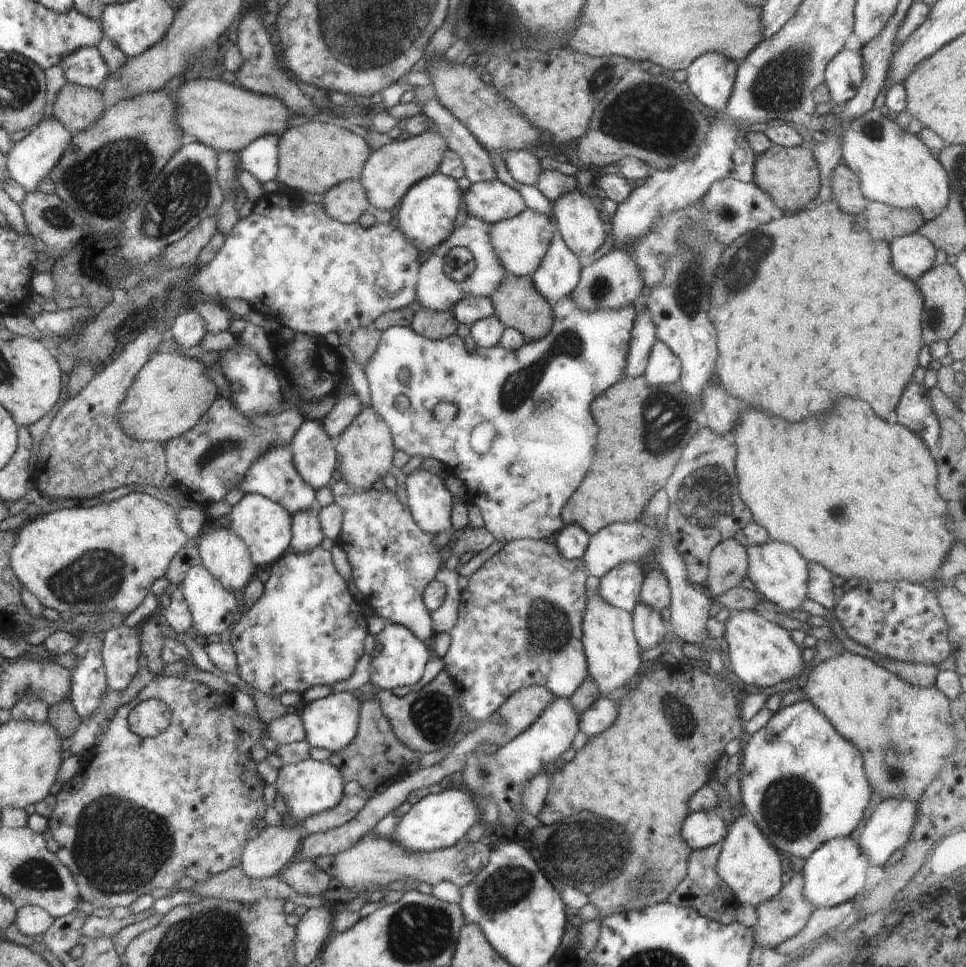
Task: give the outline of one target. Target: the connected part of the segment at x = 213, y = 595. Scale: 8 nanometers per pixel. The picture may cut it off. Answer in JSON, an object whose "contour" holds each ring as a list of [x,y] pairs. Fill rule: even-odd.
{"contour":[[[202,562],[194,565],[186,576],[179,580],[179,585],[193,618],[193,630],[191,633],[199,642],[206,644],[217,639],[222,633],[227,633],[227,629],[236,622],[239,614],[236,596]]]}

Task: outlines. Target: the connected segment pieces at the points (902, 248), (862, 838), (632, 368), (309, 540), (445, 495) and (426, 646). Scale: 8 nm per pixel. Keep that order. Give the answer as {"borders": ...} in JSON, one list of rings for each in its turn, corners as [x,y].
{"borders":[[[[920,233],[896,237],[889,245],[892,250],[894,268],[910,276],[915,282],[927,270],[935,266],[937,250],[932,242]]],[[[900,797],[882,799],[876,809],[868,812],[867,822],[858,838],[861,851],[869,858],[871,866],[884,866],[891,854],[902,848],[910,838],[917,819],[917,804]]],[[[648,310],[637,314],[627,354],[626,377],[642,377],[646,370],[649,354],[657,341],[656,325],[653,323]]],[[[312,506],[307,511],[298,511],[292,515],[291,550],[298,553],[305,553],[321,544],[324,540],[319,519],[319,507]]],[[[421,466],[406,475],[406,500],[416,524],[424,532],[438,536],[441,532],[453,531],[451,510],[454,505],[453,494],[448,491],[444,481],[438,475],[430,473]]],[[[388,623],[378,634],[375,634],[374,650],[370,653],[372,665],[369,687],[374,690],[394,691],[404,686],[414,686],[423,675],[425,666],[434,653],[433,643],[418,638],[407,626]]]]}

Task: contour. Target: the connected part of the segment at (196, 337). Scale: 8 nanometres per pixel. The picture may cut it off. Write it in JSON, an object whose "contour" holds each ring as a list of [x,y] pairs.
{"contour":[[[187,308],[180,312],[172,320],[172,326],[168,330],[169,338],[176,342],[179,348],[194,348],[204,340],[207,330],[202,317],[194,311]]]}

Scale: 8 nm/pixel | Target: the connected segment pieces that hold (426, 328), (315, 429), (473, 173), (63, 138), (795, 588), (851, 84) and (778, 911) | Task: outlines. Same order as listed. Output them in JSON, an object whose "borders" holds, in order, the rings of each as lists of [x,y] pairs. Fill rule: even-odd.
{"borders":[[[[422,307],[412,317],[411,327],[422,336],[445,339],[456,335],[459,322],[451,309],[437,310]]],[[[305,420],[291,438],[293,464],[315,490],[331,484],[337,468],[335,440],[315,420]]],[[[422,87],[412,88],[415,101],[421,104],[423,114],[434,120],[438,130],[447,138],[449,150],[456,151],[465,166],[465,177],[471,183],[498,179],[489,152],[475,136],[436,98],[425,96]]],[[[56,117],[42,120],[9,150],[7,154],[9,176],[20,184],[26,193],[36,191],[38,183],[46,178],[58,161],[62,161],[71,138],[71,130]]],[[[769,538],[764,544],[748,546],[747,561],[747,577],[754,583],[758,593],[764,594],[767,600],[773,602],[775,607],[780,606],[782,610],[800,609],[807,597],[809,564],[796,548]]],[[[844,49],[828,61],[823,83],[836,105],[854,98],[862,84],[864,69],[861,52],[857,49]]],[[[795,866],[790,874],[790,881],[781,888],[781,891],[770,900],[764,901],[757,906],[758,922],[754,926],[756,944],[761,948],[775,950],[785,940],[796,936],[804,929],[811,914],[817,909],[806,897],[803,891],[803,874],[800,868]]]]}

